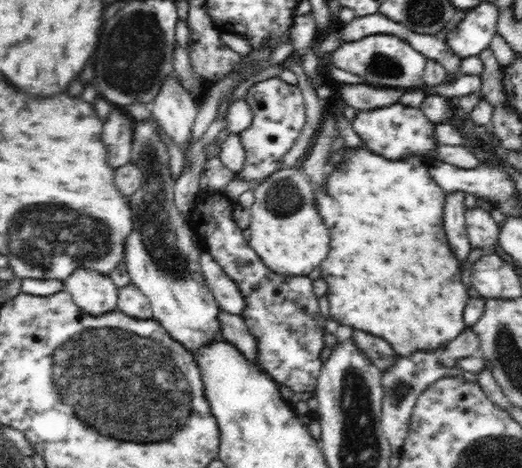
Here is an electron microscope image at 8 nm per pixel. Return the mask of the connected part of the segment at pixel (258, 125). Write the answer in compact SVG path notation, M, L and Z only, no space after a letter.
M280 78L266 79L254 85L246 94L246 101L254 118L252 125L239 133L242 146L246 149L246 161L235 177L257 183L280 169L282 157L296 143L306 123L306 107L298 85L285 83Z

